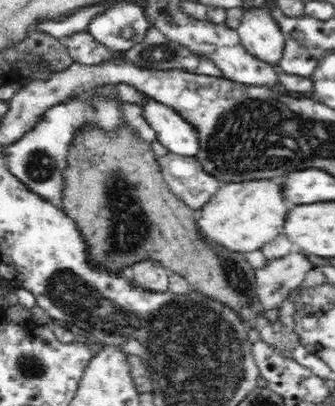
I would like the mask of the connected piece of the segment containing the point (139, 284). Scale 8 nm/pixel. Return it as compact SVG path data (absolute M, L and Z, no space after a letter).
M147 260L136 263L128 271L129 281L133 288L148 290L149 292L165 292L169 284L169 275L166 269L154 260Z

